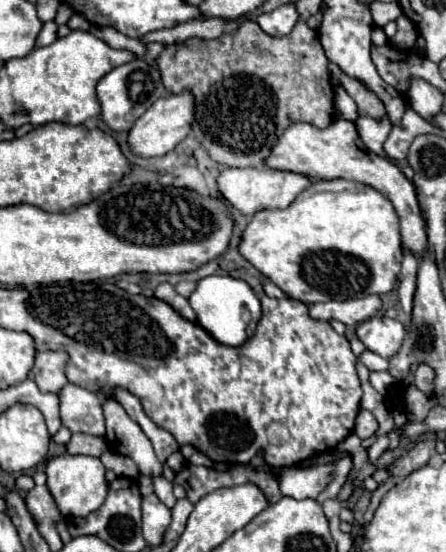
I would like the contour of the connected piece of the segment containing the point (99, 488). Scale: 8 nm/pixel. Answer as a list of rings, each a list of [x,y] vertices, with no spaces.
[[[63,454],[55,456],[47,462],[45,468],[47,474],[47,486],[65,518],[75,518],[75,516],[87,516],[93,510],[97,510],[105,498],[109,484],[105,480],[105,466],[101,464],[99,458],[93,456],[83,456],[83,454]]]

